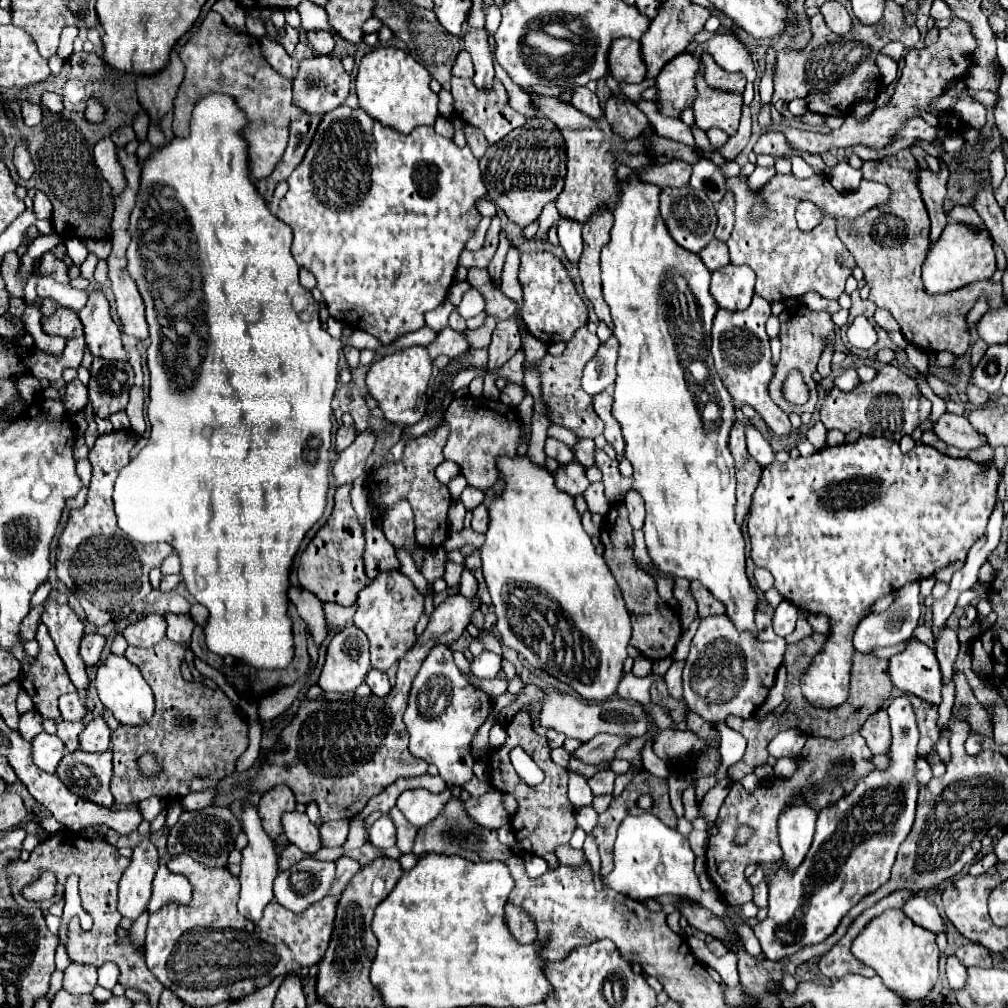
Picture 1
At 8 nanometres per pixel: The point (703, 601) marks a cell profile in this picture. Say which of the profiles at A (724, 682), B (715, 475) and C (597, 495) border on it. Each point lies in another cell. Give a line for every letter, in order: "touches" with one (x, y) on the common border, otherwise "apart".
A: touches (712, 615)
B: touches (711, 593)
C: apart

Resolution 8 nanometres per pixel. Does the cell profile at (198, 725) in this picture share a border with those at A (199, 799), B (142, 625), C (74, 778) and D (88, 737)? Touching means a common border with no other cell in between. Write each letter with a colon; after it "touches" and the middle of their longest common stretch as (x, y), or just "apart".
A: touches (198, 791)
B: touches (148, 647)
C: touches (112, 777)
D: touches (110, 739)

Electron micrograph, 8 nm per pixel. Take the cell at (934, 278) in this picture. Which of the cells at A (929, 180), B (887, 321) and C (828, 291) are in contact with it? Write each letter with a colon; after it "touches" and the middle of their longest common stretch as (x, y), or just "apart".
A: touches (941, 234)
B: apart
C: apart

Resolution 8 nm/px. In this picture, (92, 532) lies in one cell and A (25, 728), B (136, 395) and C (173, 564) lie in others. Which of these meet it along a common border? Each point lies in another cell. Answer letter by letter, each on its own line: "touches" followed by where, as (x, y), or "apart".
A: apart
B: touches (135, 432)
C: touches (165, 557)

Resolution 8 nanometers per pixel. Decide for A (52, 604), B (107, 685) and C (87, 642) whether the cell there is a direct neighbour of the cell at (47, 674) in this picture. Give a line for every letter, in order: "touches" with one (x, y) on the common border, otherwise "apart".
A: touches (59, 655)
B: apart
C: apart

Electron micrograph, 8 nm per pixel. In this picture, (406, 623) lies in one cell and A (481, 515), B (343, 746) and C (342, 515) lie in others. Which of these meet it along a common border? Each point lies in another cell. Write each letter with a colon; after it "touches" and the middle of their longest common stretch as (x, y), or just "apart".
A: apart
B: touches (407, 651)
C: touches (359, 591)

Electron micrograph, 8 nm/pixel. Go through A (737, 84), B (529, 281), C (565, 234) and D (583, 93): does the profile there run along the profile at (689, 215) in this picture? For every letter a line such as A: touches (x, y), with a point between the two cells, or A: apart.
A: apart
B: apart
C: apart
D: apart

